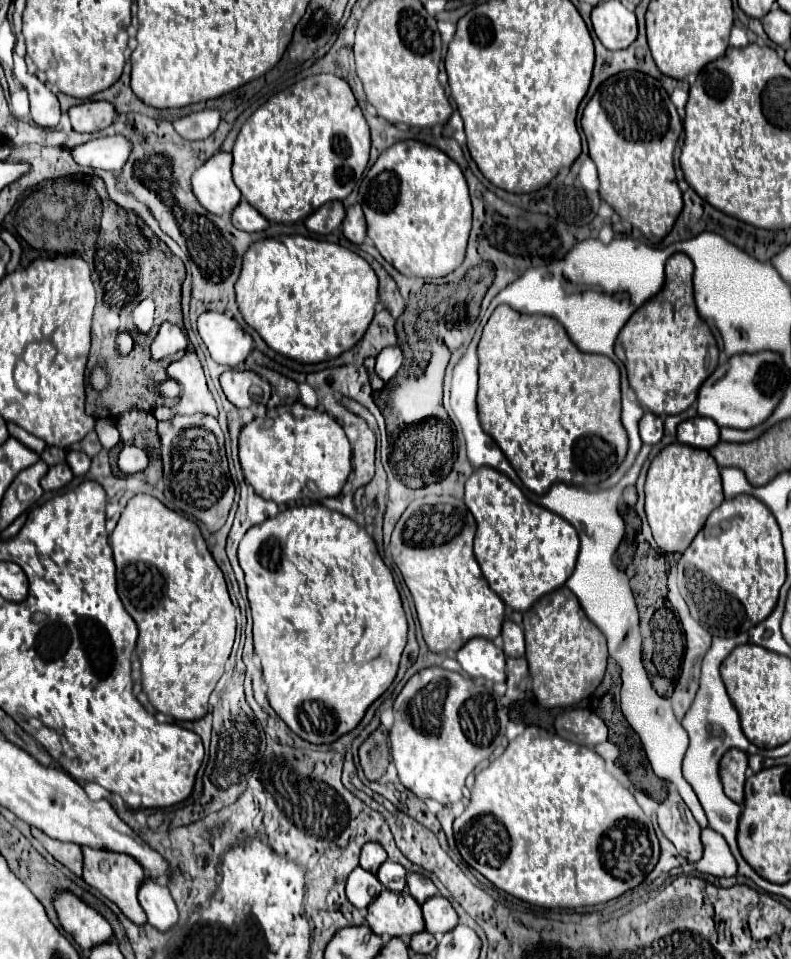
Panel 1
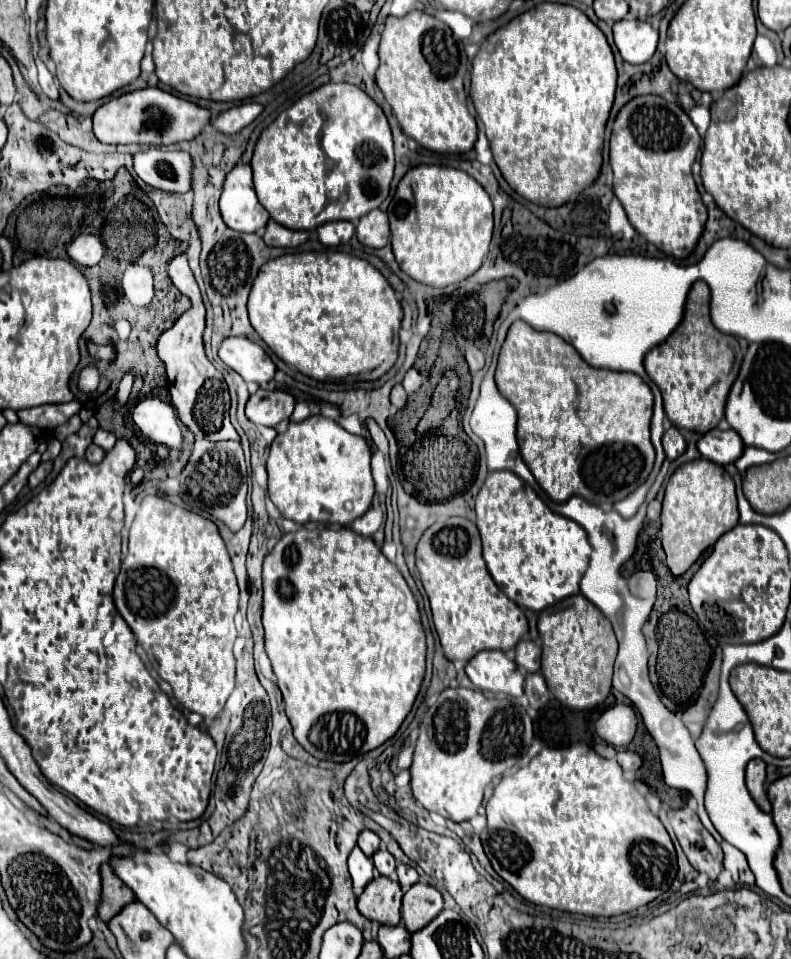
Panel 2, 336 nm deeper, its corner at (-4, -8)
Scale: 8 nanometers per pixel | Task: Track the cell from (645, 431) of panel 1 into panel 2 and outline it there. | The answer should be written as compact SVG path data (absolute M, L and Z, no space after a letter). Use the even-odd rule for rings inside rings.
M670 427L670 429L664 433L662 445L664 445L666 457L668 457L670 461L674 461L676 457L680 457L680 455L686 451L686 439L682 437L682 433L680 433L678 427Z

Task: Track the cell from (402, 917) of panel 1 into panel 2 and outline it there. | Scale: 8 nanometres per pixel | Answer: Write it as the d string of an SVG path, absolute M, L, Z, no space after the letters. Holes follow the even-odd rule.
M384 875L374 877L358 897L358 911L382 925L400 923L400 905L402 905L402 889L398 881L388 879Z

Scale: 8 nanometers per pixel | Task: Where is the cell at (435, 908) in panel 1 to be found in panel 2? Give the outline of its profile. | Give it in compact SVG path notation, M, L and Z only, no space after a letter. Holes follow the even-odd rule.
M414 883L402 897L402 921L410 933L424 927L442 911L442 895L428 883Z

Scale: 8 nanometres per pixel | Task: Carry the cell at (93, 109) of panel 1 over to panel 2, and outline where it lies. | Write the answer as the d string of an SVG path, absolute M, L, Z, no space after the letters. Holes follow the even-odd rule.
M156 87L132 91L110 99L94 113L94 135L100 143L144 143L172 145L198 137L210 125L212 113L188 99L176 97Z

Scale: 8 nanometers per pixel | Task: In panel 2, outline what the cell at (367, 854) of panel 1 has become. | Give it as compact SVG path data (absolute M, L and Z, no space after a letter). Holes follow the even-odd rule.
M364 829L364 831L360 831L360 835L358 835L358 847L360 847L368 857L372 857L374 851L380 847L380 837L378 837L374 831Z

